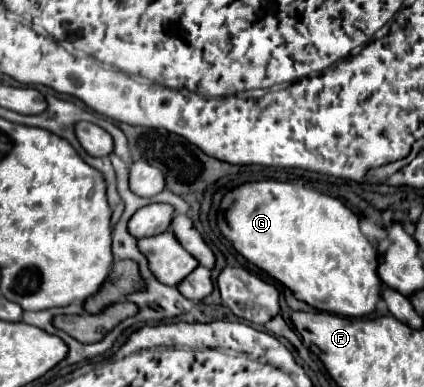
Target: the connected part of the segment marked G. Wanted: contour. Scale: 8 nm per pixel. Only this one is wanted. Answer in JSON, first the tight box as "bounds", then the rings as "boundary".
{"bounds":[225,181,381,318],"boundary":[[[294,181],[247,182],[233,190],[233,204],[225,210],[225,222],[231,228],[229,234],[225,234],[231,246],[247,262],[287,286],[297,300],[303,300],[321,312],[349,318],[363,318],[375,310],[381,284],[377,276],[377,250],[361,234],[357,216],[340,200]]]}

